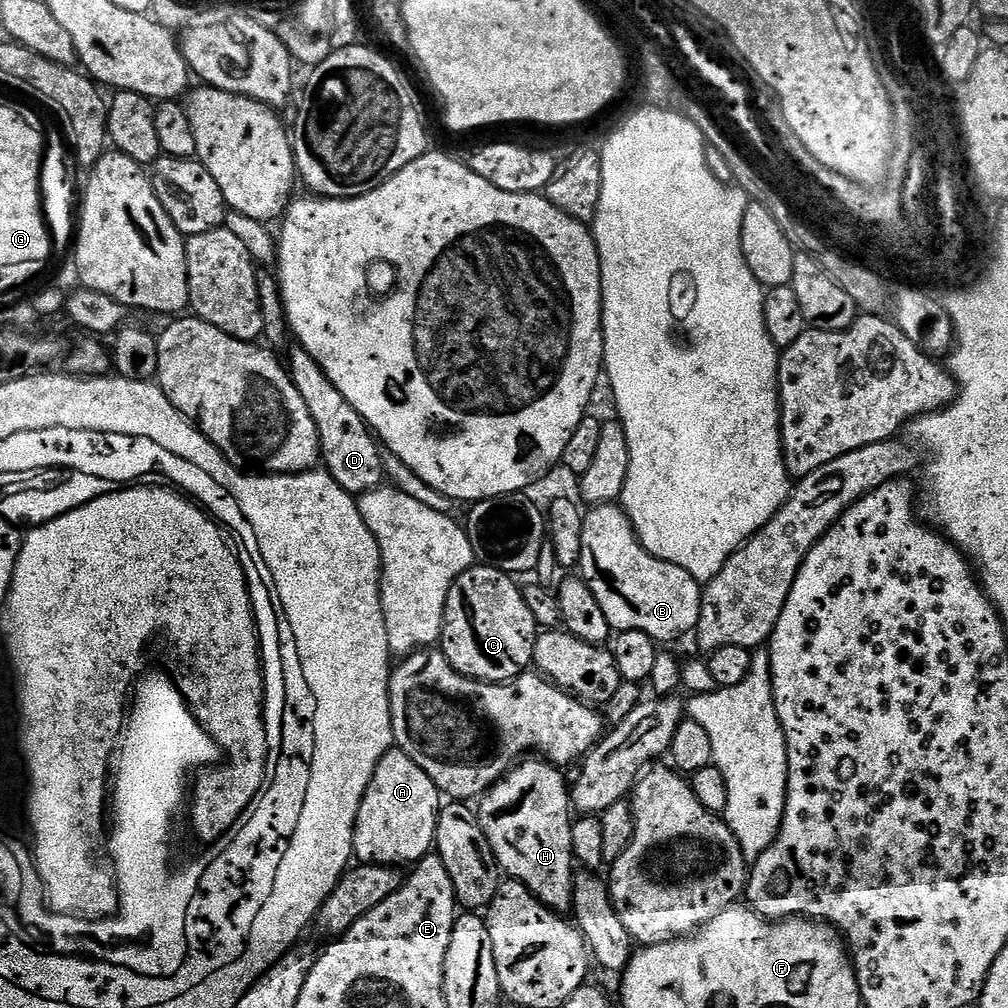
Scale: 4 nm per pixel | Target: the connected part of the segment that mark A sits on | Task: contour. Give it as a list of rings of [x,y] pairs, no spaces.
[[[393,746],[378,762],[362,797],[352,847],[355,859],[360,864],[415,865],[433,851],[441,807],[442,793],[430,774],[410,754]]]

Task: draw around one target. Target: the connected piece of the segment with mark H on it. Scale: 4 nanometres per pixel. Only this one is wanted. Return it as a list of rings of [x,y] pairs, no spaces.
[[[524,758],[478,800],[486,838],[505,877],[525,884],[541,902],[561,914],[572,912],[572,822],[574,800],[559,767],[543,758]]]

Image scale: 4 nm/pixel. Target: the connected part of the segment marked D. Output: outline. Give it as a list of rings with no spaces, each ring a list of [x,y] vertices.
[[[299,344],[293,345],[289,354],[291,360],[288,361],[288,368],[292,380],[305,399],[318,430],[323,467],[340,483],[342,490],[351,492],[357,498],[381,487],[385,483],[384,460],[380,457],[382,448],[368,423],[361,418],[358,410],[354,410],[354,406],[350,406],[350,402],[346,402],[330,378],[326,378],[322,366],[305,348]]]

